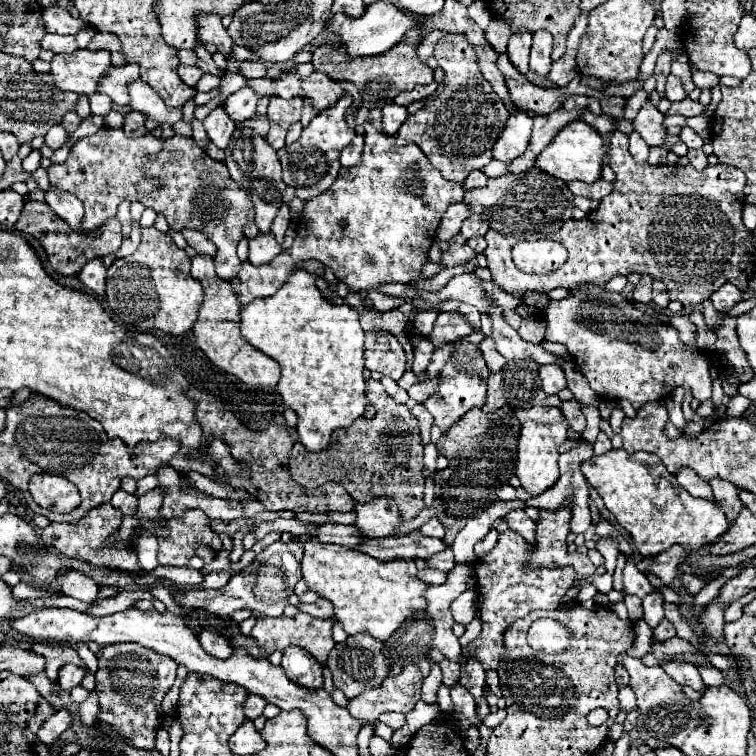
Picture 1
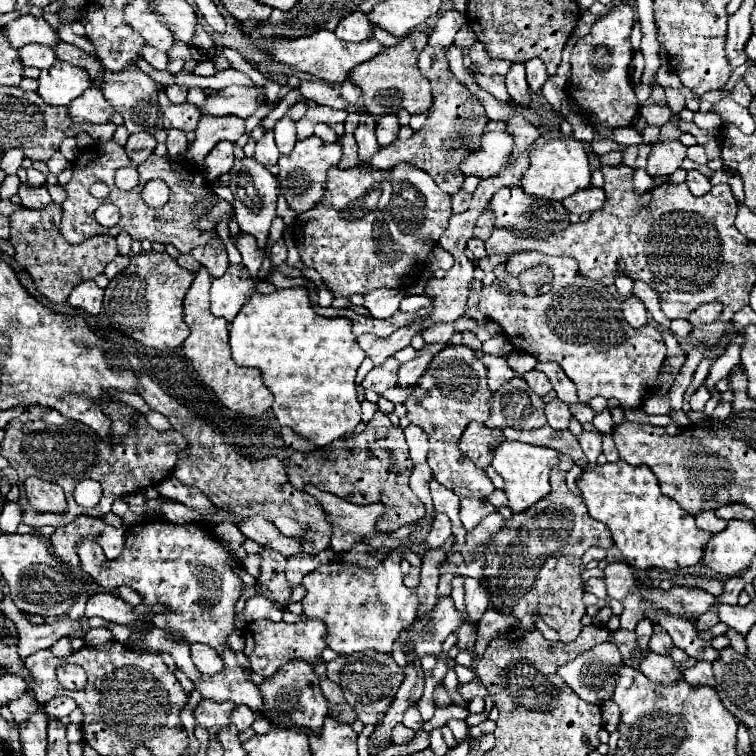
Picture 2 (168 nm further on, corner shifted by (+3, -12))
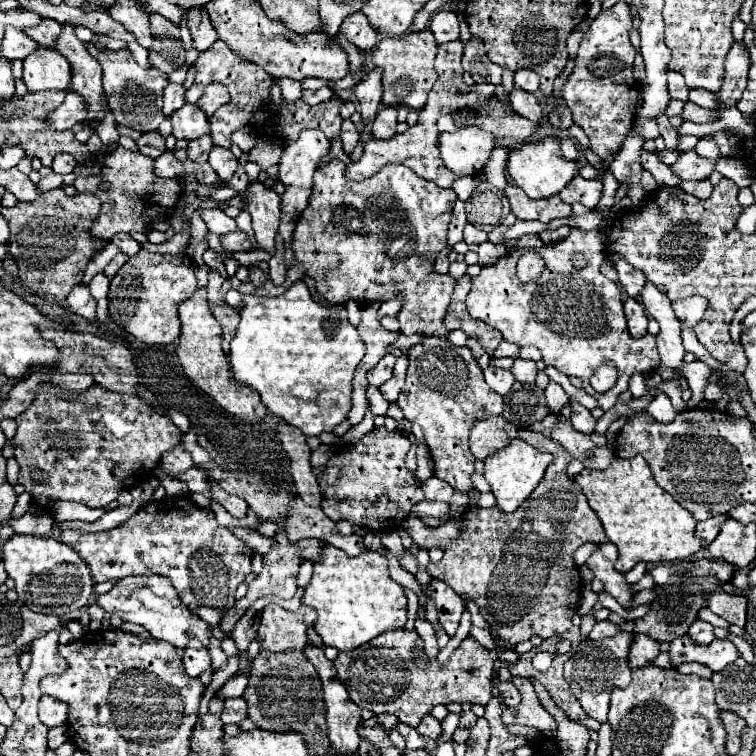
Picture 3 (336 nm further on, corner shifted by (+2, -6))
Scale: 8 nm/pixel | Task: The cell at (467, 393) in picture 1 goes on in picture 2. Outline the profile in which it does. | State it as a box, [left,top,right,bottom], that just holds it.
[404,344,494,500]

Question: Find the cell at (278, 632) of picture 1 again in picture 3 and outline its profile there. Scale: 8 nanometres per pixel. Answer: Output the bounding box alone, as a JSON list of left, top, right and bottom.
[257,604,317,652]

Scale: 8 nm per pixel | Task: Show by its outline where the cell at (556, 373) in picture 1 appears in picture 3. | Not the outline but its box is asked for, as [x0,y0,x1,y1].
[511,358,539,384]

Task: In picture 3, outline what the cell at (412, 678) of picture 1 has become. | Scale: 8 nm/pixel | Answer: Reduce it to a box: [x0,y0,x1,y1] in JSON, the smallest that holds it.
[417,714,443,738]

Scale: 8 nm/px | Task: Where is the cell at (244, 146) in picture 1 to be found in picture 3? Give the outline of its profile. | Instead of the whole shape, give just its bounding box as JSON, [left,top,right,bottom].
[243,180,281,254]

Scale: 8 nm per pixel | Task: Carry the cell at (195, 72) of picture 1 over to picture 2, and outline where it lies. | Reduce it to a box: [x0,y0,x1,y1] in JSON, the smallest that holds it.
[166,84,186,104]

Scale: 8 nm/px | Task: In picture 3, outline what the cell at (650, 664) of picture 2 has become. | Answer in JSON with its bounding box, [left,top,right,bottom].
[629,634,659,668]

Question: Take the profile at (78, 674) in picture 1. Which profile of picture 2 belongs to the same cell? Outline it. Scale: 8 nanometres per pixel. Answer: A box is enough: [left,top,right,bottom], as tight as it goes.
[44,696,76,720]

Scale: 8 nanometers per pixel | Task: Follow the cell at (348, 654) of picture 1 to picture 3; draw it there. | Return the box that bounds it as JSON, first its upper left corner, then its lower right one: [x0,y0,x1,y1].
[335,628,497,726]

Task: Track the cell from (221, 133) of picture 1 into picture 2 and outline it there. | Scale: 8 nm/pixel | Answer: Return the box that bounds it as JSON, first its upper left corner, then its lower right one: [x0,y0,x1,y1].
[204,142,234,182]

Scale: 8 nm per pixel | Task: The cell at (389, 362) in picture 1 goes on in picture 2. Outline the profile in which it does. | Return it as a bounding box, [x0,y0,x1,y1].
[362,358,400,394]

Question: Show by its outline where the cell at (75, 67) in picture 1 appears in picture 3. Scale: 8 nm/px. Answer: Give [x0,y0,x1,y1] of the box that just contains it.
[23,46,71,92]

